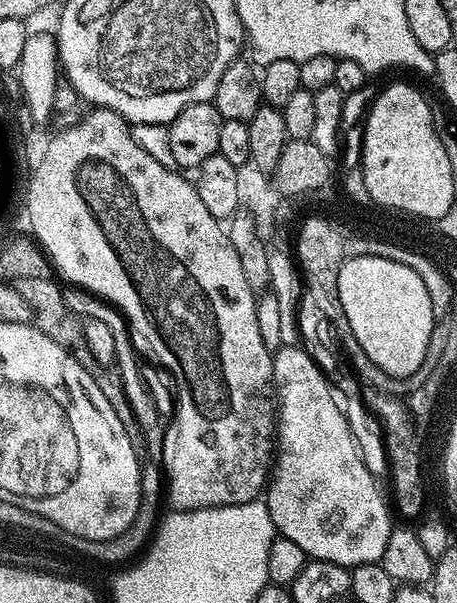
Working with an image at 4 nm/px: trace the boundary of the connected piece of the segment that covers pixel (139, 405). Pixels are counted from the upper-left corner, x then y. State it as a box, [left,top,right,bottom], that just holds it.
[64,288,164,463]

